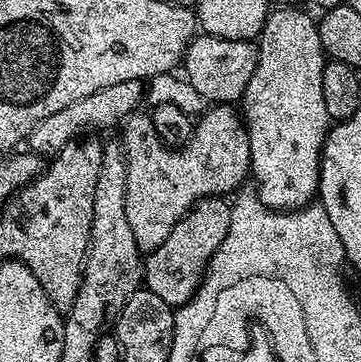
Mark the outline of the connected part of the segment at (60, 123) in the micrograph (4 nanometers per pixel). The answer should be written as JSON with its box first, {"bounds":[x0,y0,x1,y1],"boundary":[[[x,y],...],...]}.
{"bounds":[25,80,144,156],"boundary":[[[121,80],[121,84],[109,84],[109,88],[93,92],[93,96],[85,96],[81,100],[73,100],[73,104],[65,104],[61,112],[45,116],[41,124],[30,130],[25,139],[26,149],[40,156],[54,156],[61,148],[65,148],[69,140],[88,132],[99,132],[95,130],[107,130],[110,126],[118,127],[140,109],[139,101],[143,98],[143,86],[144,83],[140,80]]]}

